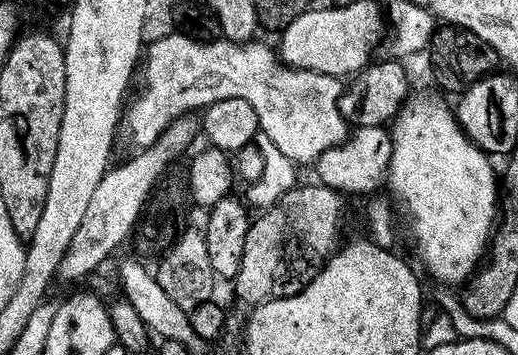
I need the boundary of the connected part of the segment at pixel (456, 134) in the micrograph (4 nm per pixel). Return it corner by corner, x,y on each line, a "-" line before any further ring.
416,95
406,102
391,124
393,153
387,174
388,194
401,202
418,261
441,285
456,287
473,277
490,249
490,240
499,223
499,175
493,172
494,160
478,149
457,124
450,104
448,107
433,95

